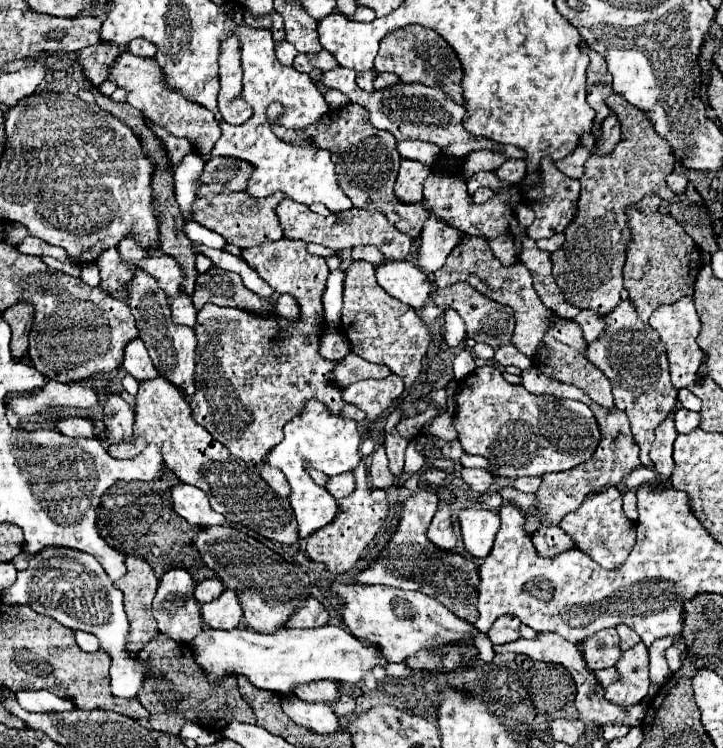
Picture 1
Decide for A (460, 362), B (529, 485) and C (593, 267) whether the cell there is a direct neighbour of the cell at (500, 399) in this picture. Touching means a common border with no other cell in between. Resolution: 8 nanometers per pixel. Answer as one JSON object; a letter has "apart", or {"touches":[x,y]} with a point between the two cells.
{"A":{"touches":[466,374]},"B":{"touches":[527,475]},"C":"apart"}

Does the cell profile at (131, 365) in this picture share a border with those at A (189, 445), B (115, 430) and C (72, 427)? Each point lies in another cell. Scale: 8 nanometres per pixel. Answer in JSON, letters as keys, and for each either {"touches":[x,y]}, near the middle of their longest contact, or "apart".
{"A":{"touches":[149,379]},"B":"apart","C":"apart"}

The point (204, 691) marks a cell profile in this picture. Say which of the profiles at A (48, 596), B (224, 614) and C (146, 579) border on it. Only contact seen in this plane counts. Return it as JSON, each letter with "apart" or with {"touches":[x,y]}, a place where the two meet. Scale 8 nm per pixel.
{"A":{"touches":[144,673]},"B":"apart","C":{"touches":[148,642]}}

